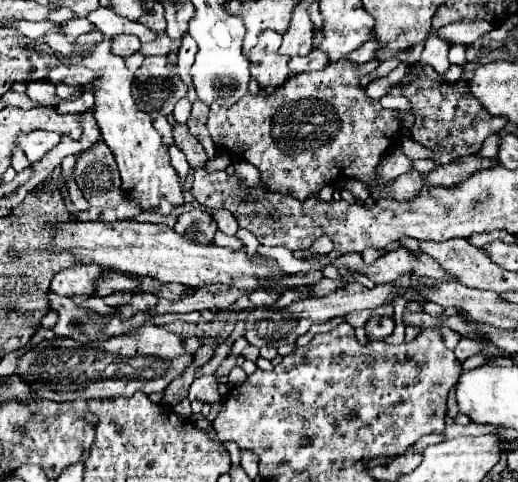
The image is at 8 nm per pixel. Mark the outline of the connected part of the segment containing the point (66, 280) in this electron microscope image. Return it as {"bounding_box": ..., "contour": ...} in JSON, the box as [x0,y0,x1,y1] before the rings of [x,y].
{"bounding_box":[50,263,100,297],"contour":[[[76,263],[68,269],[62,269],[54,275],[50,291],[72,297],[72,295],[92,295],[94,293],[94,281],[100,275],[100,267],[92,263]]]}

